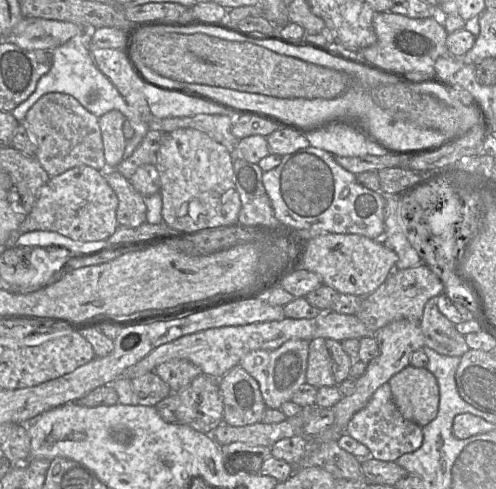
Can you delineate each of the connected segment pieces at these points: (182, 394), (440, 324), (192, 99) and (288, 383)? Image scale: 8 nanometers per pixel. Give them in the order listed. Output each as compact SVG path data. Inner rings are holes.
M201 374L177 393L177 422L210 434L223 422L223 402L219 379Z
M437 297L426 302L420 328L425 345L439 354L461 357L470 349L455 325L438 310Z
M149 83L144 84L143 92L150 109L150 113L155 121L165 118L188 117L197 114L223 114L231 115L236 118L237 113L244 113L240 110L223 106L199 96L192 95L190 94L191 92L184 93L174 91L173 89L164 89Z
M291 339L275 350L251 351L240 360L238 366L257 381L267 408L280 409L306 383L308 348L309 341Z

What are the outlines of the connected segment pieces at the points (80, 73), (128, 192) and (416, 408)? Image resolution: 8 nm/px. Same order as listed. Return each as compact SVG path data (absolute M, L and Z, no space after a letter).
M84 31L82 34L73 37L51 52L51 67L49 71L40 78L34 92L25 101L15 107L11 111L11 114L19 123L23 122L27 111L35 102L43 95L52 92L63 93L74 97L87 111L97 118L111 110L118 110L123 113L126 120L135 128L133 137L126 140L126 146L123 152L124 160L132 155L143 137L150 130L150 127L142 119L140 114L126 103L115 86L97 68L87 46L88 32L90 31Z
M107 168L103 173L118 198L116 210L118 226L135 228L146 222L147 207L144 197L134 189L130 181L116 169Z
M408 365L389 380L393 400L402 415L424 427L437 416L439 386L427 368Z

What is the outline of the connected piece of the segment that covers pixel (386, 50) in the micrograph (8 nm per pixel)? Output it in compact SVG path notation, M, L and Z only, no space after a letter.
M376 12L373 18L376 42L368 47L349 50L358 57L385 68L420 71L434 74L436 60L447 54L448 33L443 25L431 18L409 18L391 12Z

